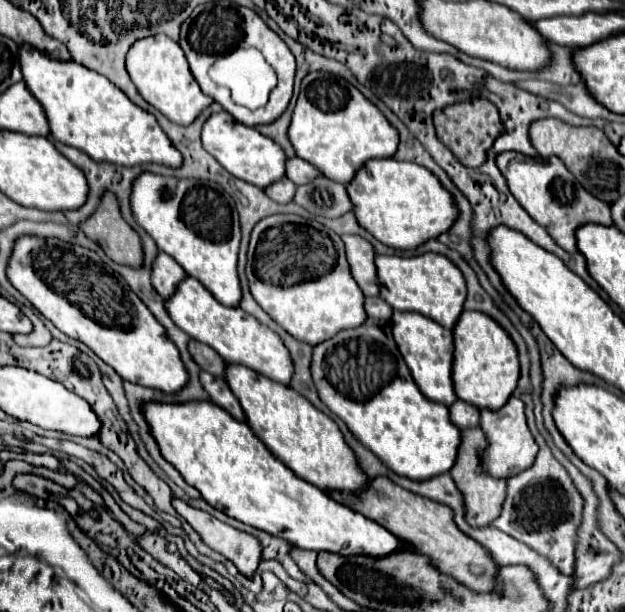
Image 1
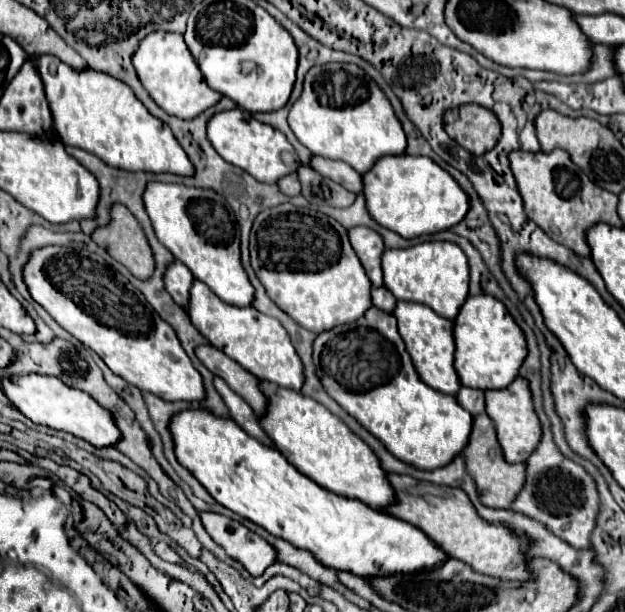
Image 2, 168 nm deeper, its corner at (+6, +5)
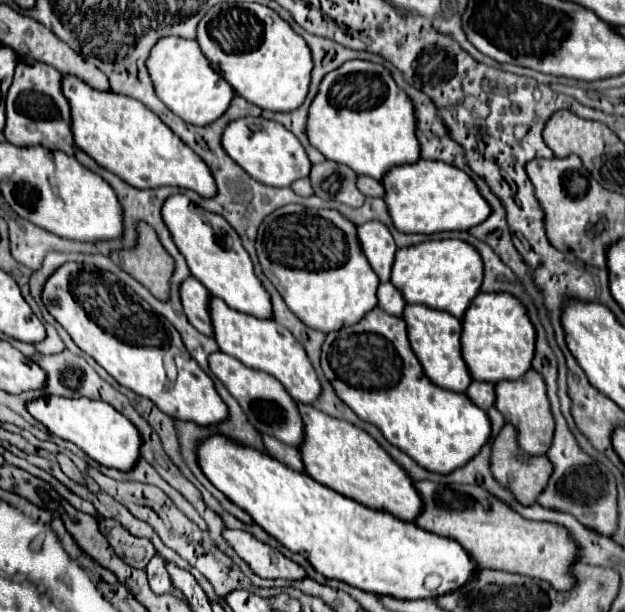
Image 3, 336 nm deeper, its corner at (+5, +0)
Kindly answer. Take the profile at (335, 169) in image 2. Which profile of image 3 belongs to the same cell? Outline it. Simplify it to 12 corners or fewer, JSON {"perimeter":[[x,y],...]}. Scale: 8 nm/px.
{"perimeter":[[370,176],[358,178],[364,196],[384,196],[382,182]]}

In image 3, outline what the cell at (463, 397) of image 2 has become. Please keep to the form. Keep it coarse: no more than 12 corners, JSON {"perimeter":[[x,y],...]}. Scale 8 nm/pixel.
{"perimeter":[[472,382],[466,394],[488,410],[496,402],[492,382]]}

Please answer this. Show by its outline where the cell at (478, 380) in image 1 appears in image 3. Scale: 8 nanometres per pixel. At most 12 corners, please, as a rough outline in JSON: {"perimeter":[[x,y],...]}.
{"perimeter":[[480,292],[462,354],[474,380],[516,380],[536,330],[514,294]]}

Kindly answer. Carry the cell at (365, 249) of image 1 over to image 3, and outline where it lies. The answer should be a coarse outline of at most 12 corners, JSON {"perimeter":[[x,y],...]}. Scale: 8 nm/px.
{"perimeter":[[382,222],[358,226],[380,282],[388,282],[396,244]]}

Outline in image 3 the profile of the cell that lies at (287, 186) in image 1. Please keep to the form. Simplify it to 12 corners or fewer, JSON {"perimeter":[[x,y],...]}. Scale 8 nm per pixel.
{"perimeter":[[300,178],[292,190],[300,196],[312,196],[310,178]]}

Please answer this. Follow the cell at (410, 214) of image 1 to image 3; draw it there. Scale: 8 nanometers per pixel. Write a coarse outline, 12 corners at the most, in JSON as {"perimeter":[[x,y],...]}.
{"perimeter":[[418,160],[384,180],[406,234],[470,230],[492,208],[456,166]]}

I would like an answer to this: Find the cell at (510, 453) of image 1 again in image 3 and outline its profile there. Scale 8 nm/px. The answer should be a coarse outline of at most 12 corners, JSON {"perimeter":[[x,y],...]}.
{"perimeter":[[544,378],[496,384],[496,408],[526,454],[546,454],[554,416]]}

